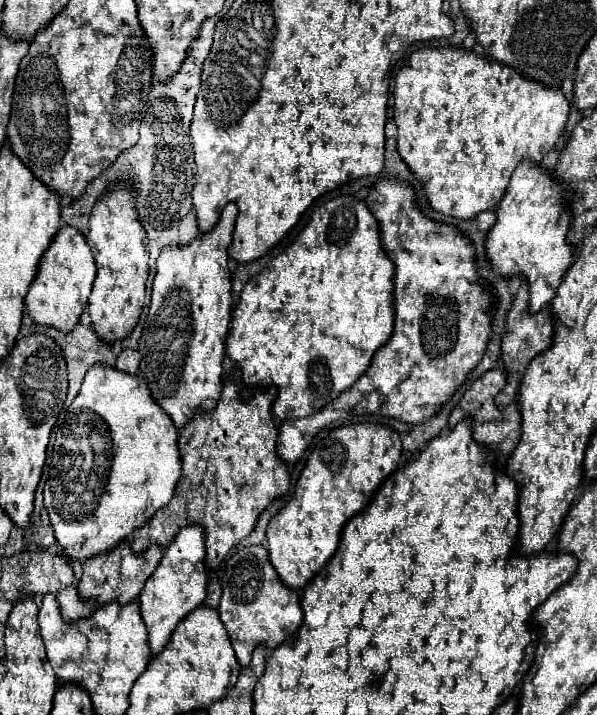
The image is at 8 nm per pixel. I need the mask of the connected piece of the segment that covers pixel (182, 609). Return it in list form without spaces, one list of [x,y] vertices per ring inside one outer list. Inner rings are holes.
[[[200,526],[192,528],[182,528],[174,542],[164,550],[164,558],[158,564],[156,572],[148,578],[140,598],[140,614],[148,630],[148,644],[150,644],[150,654],[156,656],[164,646],[170,642],[170,636],[178,622],[188,616],[194,608],[198,608],[204,598],[206,598],[206,566],[204,566],[204,556],[206,556],[206,544],[204,544],[204,530]]]

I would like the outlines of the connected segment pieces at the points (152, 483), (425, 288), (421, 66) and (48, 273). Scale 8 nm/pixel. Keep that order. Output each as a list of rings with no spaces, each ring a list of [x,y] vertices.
[[[94,366],[94,370],[88,370],[80,394],[56,428],[52,462],[44,484],[44,508],[50,516],[54,538],[68,562],[86,562],[114,550],[172,500],[182,470],[176,440],[178,430],[154,406],[154,398],[150,398],[150,390],[146,390],[142,378],[110,366]]]
[[[380,176],[374,182],[366,196],[366,206],[378,222],[382,248],[394,264],[394,332],[390,340],[374,354],[370,368],[354,382],[354,386],[344,390],[336,400],[332,400],[324,410],[318,410],[314,416],[280,426],[276,450],[286,464],[296,464],[302,458],[304,450],[310,446],[310,438],[316,436],[318,430],[330,426],[332,422],[346,420],[348,414],[380,414],[406,424],[422,424],[456,394],[456,390],[464,384],[466,376],[478,366],[486,352],[488,336],[492,332],[492,300],[478,282],[474,246],[470,240],[454,226],[428,220],[416,208],[414,190],[404,182],[390,180],[388,176]]]
[[[420,48],[406,60],[402,70],[396,74],[394,82],[396,82],[396,86],[394,86],[394,106],[392,108],[394,108],[394,124],[398,128],[398,136],[396,136],[398,154],[406,162],[410,172],[418,178],[420,186],[424,188],[430,210],[434,210],[438,214],[454,216],[458,220],[470,220],[470,218],[476,218],[484,210],[496,208],[496,204],[502,200],[502,196],[506,192],[506,186],[508,186],[510,176],[516,170],[516,166],[522,160],[530,160],[530,162],[538,164],[552,148],[556,148],[560,136],[564,134],[568,112],[570,112],[570,104],[566,102],[562,90],[550,90],[546,86],[538,86],[536,82],[530,82],[530,80],[522,78],[520,74],[514,74],[510,68],[506,68],[498,62],[490,62],[482,56],[476,56],[474,52],[468,52],[464,48],[432,48],[432,50]]]
[[[64,226],[56,236],[50,248],[42,258],[42,266],[38,266],[36,280],[32,282],[26,296],[26,310],[34,324],[56,328],[62,334],[72,332],[78,324],[82,310],[88,306],[88,296],[92,290],[92,282],[96,278],[96,264],[86,244],[86,238],[78,234],[72,226]]]

